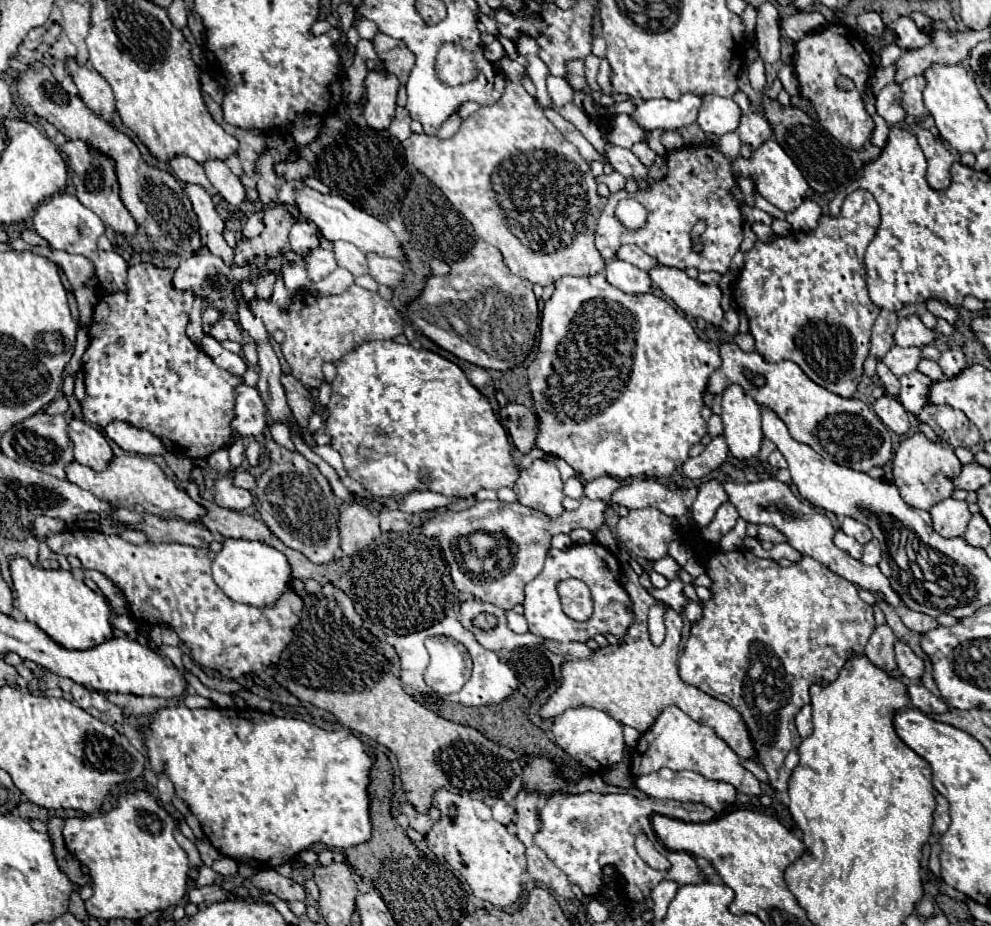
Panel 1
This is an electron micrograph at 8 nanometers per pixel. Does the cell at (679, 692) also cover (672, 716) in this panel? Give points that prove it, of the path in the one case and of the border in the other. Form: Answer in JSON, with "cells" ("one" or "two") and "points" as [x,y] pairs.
{"cells":"two","points":[[642,734],[646,733],[655,724],[657,717],[670,706],[679,707],[691,719],[711,727]]}

